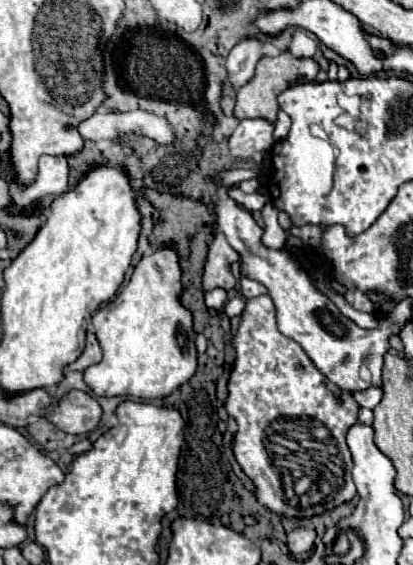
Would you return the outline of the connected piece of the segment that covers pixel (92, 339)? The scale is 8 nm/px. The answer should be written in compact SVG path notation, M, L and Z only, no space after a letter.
M88 332L88 338L86 338L86 348L84 348L84 352L82 352L82 356L76 360L76 362L72 362L68 368L70 370L86 370L88 366L92 366L92 364L98 364L102 360L102 350L100 350L100 344L98 344L98 340L96 340L96 336L92 334L92 332Z

